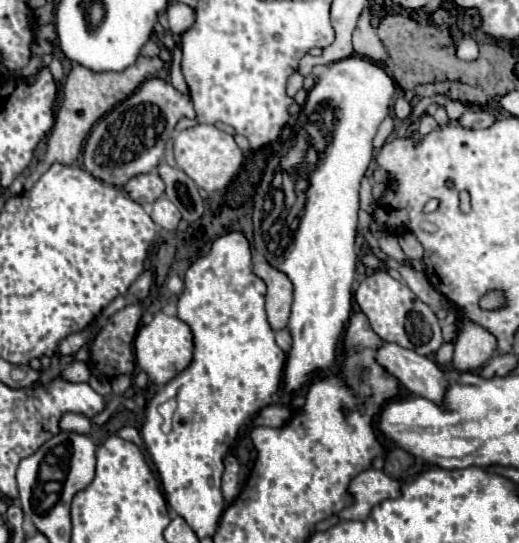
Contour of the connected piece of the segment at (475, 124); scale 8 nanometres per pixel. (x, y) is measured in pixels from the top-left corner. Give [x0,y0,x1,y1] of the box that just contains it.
[456,107,494,129]

